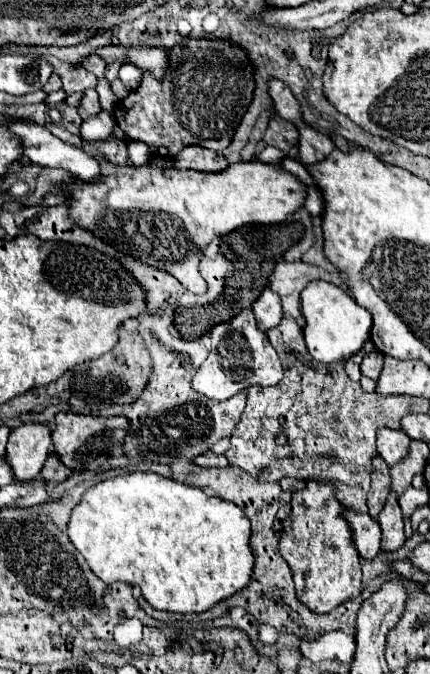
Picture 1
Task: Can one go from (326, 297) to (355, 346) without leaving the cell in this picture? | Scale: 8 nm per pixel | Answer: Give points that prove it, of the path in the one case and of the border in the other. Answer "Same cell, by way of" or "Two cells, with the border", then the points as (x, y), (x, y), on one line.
Same cell, by way of (330, 322)

